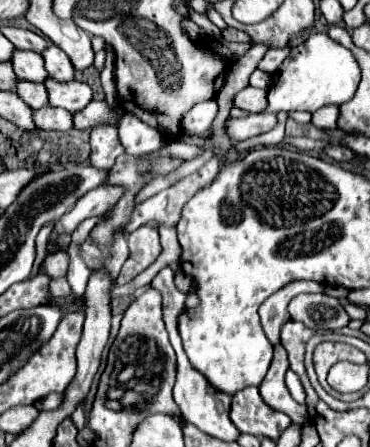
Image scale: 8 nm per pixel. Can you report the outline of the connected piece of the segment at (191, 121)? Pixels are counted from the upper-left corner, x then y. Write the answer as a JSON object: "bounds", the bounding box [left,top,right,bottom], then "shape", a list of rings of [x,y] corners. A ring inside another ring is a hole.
{"bounds":[183,99,217,139],"shape":[[[215,99],[197,103],[183,119],[183,131],[189,135],[199,135],[203,139],[209,139],[213,135],[215,117],[217,117],[217,101]]]}

